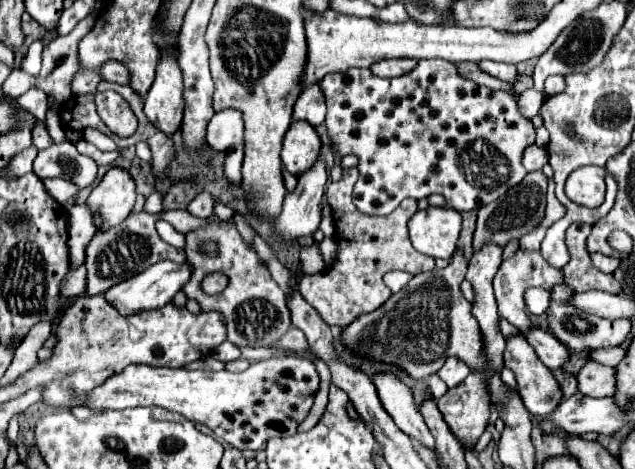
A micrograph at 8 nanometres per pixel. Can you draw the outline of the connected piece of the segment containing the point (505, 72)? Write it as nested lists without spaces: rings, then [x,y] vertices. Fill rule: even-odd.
[[[484,60],[484,62],[480,62],[478,66],[480,66],[484,72],[488,72],[490,76],[496,76],[496,78],[500,78],[500,80],[504,80],[504,82],[514,84],[514,82],[518,80],[518,68],[512,66],[512,64],[502,64],[502,62],[488,62],[488,60]]]

